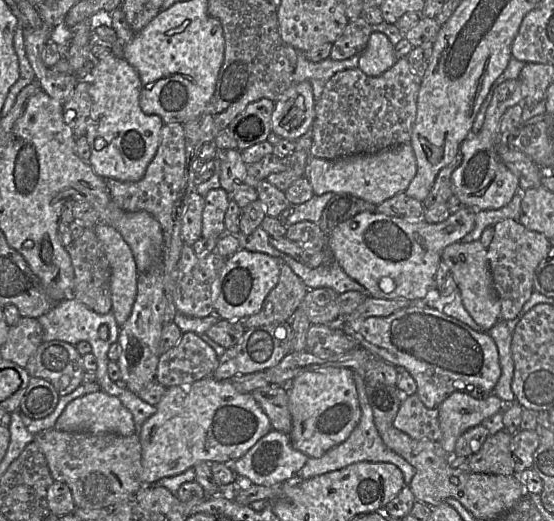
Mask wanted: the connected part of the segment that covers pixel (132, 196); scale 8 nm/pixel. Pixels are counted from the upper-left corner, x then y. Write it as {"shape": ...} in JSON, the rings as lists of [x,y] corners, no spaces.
{"shape":[[[178,122],[164,123],[161,130],[161,142],[157,153],[149,163],[144,177],[137,182],[122,182],[106,179],[113,201],[128,212],[147,211],[164,230],[172,224],[172,211],[180,191],[185,185],[186,145],[183,124]]]}

